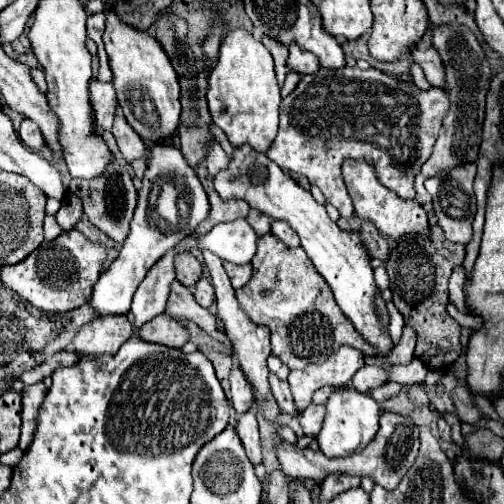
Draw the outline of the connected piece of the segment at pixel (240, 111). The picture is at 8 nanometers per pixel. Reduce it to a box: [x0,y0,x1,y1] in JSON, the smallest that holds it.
[206,29,282,153]

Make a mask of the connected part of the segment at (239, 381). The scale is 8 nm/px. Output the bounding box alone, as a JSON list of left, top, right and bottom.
[230,365,254,413]

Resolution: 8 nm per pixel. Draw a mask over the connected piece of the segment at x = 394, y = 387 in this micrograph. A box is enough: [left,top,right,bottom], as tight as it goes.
[370,383,410,401]

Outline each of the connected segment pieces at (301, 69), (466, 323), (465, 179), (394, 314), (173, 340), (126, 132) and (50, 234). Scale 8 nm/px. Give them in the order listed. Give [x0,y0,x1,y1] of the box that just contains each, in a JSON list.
[[288,45,320,75],[448,303,484,331],[424,165,476,245],[387,302,404,346],[140,313,190,349],[112,109,146,163],[44,215,64,241]]

